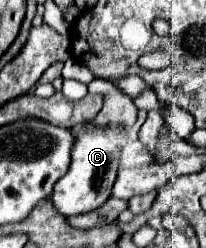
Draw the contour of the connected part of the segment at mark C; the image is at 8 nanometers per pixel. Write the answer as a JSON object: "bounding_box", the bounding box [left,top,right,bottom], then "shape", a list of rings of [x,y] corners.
{"bounding_box":[52,125,128,217],"shape":[[[110,125],[110,127],[86,127],[82,131],[74,133],[74,145],[72,145],[72,161],[68,173],[58,179],[52,193],[52,203],[64,217],[72,217],[78,213],[88,213],[92,209],[98,209],[112,193],[112,185],[118,175],[118,163],[122,147],[126,145],[128,133],[122,127]]]}

